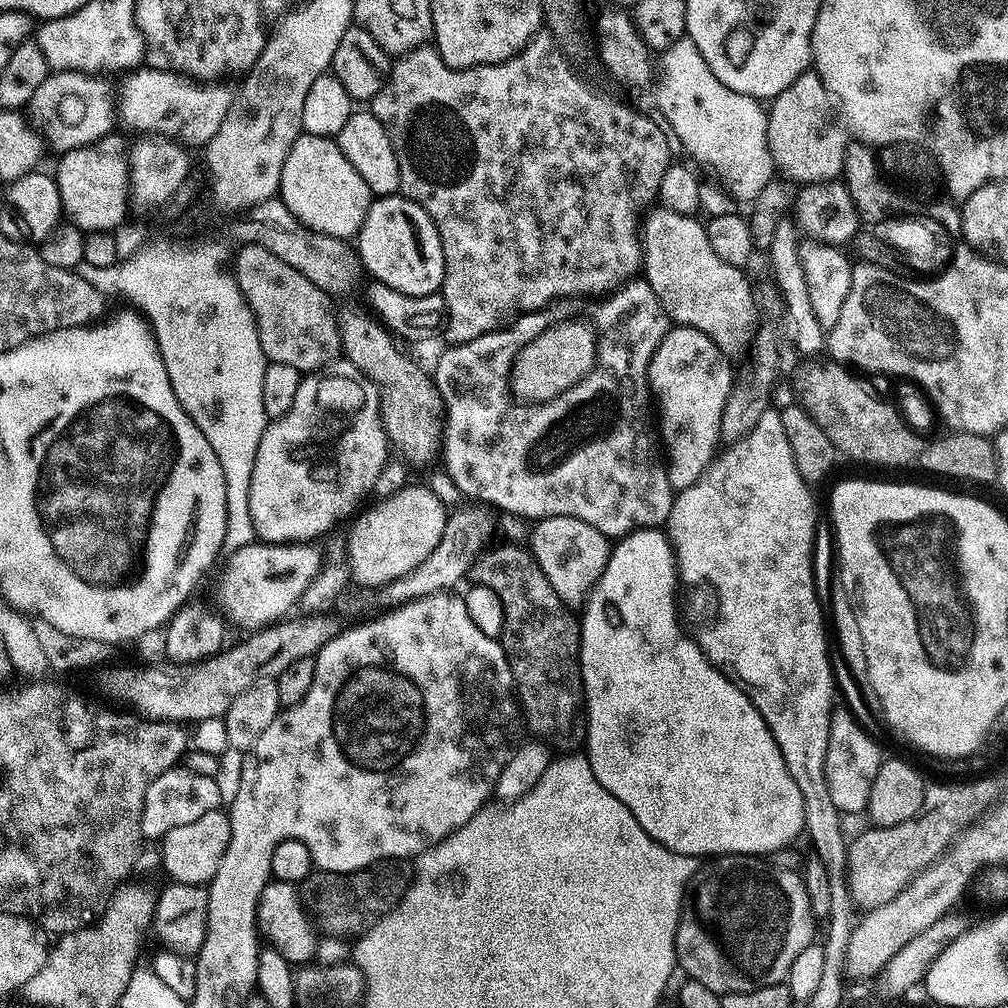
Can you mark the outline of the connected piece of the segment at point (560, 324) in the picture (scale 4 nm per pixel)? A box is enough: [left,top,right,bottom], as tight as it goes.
[510,319,598,405]

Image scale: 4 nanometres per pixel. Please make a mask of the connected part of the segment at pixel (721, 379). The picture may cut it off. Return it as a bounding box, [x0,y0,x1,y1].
[648,326,734,489]

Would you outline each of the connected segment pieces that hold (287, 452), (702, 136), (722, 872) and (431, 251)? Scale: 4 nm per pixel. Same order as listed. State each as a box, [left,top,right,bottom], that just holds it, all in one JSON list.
[[250,358,390,544],[655,35,774,201],[676,856,814,994],[358,194,444,296]]

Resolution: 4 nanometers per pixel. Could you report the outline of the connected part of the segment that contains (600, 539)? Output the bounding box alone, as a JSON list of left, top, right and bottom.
[526,516,610,610]

